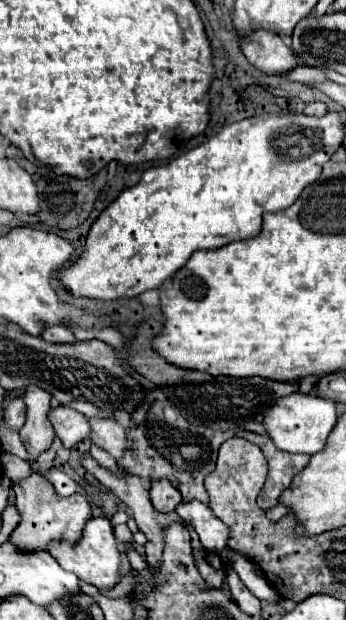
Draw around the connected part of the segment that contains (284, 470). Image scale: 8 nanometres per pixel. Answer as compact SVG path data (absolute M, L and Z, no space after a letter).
M246 433L246 439L254 445L258 445L268 461L268 467L270 467L268 481L264 485L262 495L258 497L258 505L262 509L272 509L278 503L282 491L288 489L288 485L292 483L294 473L302 471L308 465L310 457L278 451L278 447L274 445L274 441L270 437L262 437L258 433Z

